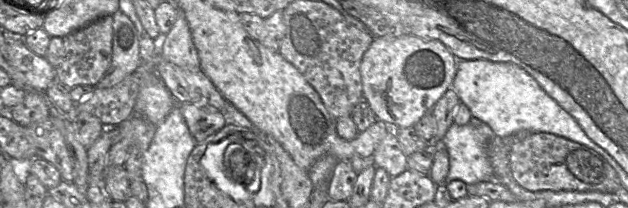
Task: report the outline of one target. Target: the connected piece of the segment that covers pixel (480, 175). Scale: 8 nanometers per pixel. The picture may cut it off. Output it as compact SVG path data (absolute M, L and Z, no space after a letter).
M477 121L477 123L466 125L454 123L440 143L440 146L447 150L450 159L450 169L446 182L461 180L467 186L479 182L496 182L494 170L489 159L489 148L495 137L497 136L492 129L484 122Z

